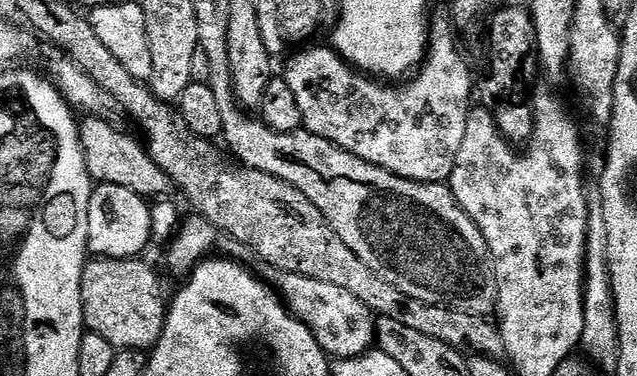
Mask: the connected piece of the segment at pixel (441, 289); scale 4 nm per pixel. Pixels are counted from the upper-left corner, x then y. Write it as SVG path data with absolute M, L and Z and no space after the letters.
M238 103L223 104L223 115L219 118L221 121L221 136L222 139L227 139L227 144L231 147L232 154L236 156L232 157L240 165L252 168L253 170L261 170L273 178L281 178L281 182L289 182L289 186L301 190L301 194L305 194L305 198L309 198L309 202L313 202L313 206L317 206L317 210L321 210L321 214L325 214L325 218L333 226L333 230L337 230L337 234L341 240L357 254L357 258L361 258L361 262L365 262L365 266L377 270L377 274L381 274L381 278L385 278L390 284L397 286L397 290L401 290L401 294L405 294L409 298L417 298L417 302L425 302L429 306L463 308L465 304L463 299L470 292L483 292L494 282L495 264L491 261L493 246L487 240L487 235L481 231L473 218L470 217L470 214L465 211L460 197L456 193L454 196L447 189L448 185L446 183L419 184L415 180L406 180L389 170L381 170L381 166L373 166L361 158L357 158L357 154L349 154L349 150L341 150L341 146L337 146L331 140L326 140L323 136L308 134L304 140L298 140L300 138L298 135L289 132L275 132L273 129L267 127L262 119L250 120L246 115L248 113Z

